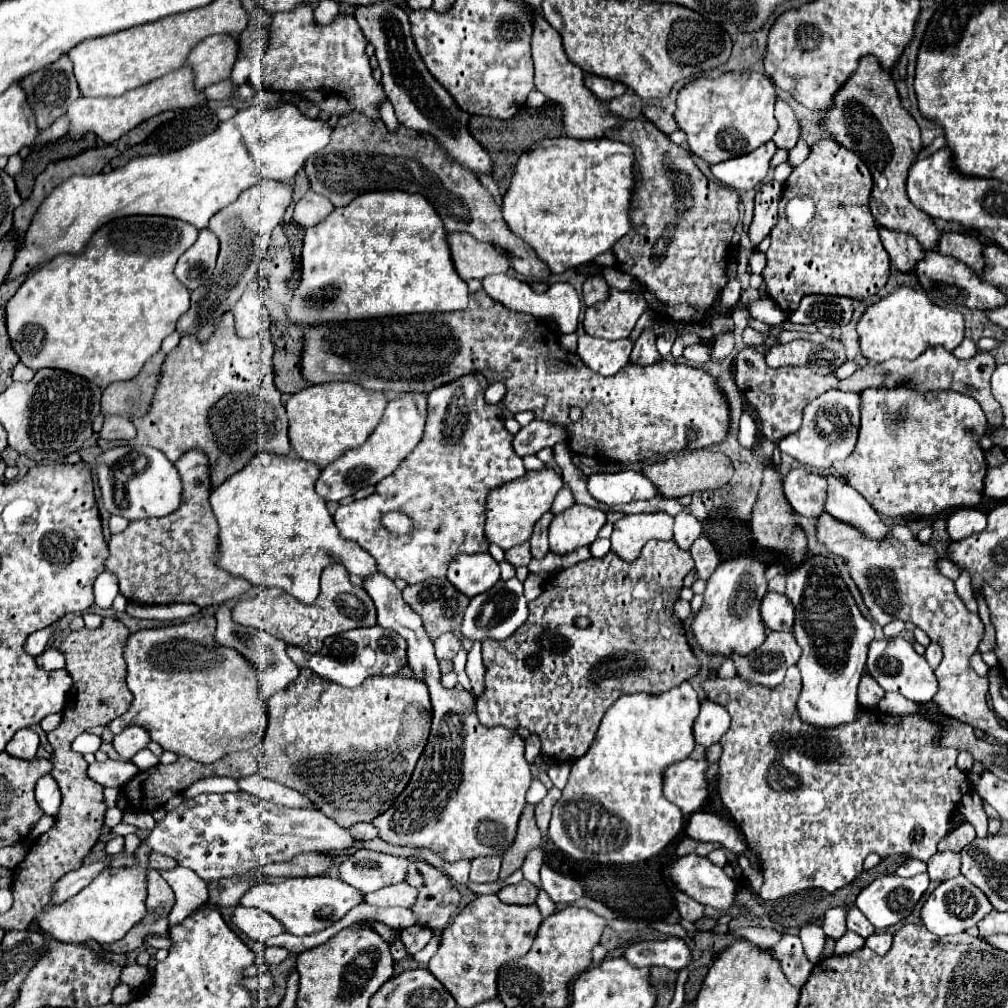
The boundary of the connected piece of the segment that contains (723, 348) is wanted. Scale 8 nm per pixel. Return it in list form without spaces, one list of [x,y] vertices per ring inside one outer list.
[[[723,335],[721,339],[717,339],[711,359],[713,359],[713,361],[721,361],[723,357],[727,357],[727,355],[733,351],[733,343],[735,343],[733,335]]]

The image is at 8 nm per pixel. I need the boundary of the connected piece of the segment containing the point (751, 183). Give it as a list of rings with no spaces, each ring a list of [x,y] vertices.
[[[769,141],[755,151],[711,165],[713,175],[727,187],[737,189],[737,191],[747,191],[753,189],[757,183],[761,183],[769,171],[769,161],[775,153],[775,143]]]

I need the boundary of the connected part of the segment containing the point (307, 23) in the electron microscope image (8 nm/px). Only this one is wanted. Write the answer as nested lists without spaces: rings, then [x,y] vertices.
[[[309,5],[297,7],[297,11],[273,15],[269,47],[263,55],[253,57],[251,83],[257,89],[299,93],[327,115],[361,113],[369,119],[381,119],[379,105],[387,95],[381,83],[373,79],[365,47],[367,39],[353,15],[337,15],[331,25],[319,25]]]

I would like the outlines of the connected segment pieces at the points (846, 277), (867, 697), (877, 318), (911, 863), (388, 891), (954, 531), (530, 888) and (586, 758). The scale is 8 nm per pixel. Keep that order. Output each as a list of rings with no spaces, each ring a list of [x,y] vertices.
[[[821,139],[811,145],[809,157],[793,169],[785,181],[783,197],[778,204],[779,221],[771,231],[771,247],[765,253],[767,265],[763,269],[767,293],[789,315],[793,313],[803,295],[845,295],[851,299],[867,299],[889,279],[889,255],[881,245],[875,217],[869,211],[869,195],[873,177],[869,167],[857,153],[845,149],[835,139]]]
[[[867,673],[861,677],[861,683],[859,683],[859,693],[857,693],[857,699],[863,707],[875,707],[879,703],[879,699],[883,697],[883,689],[879,687],[879,683],[875,683],[873,677],[869,677]]]
[[[897,287],[887,299],[867,307],[861,321],[857,323],[861,351],[871,363],[883,363],[891,357],[917,359],[927,347],[937,345],[953,351],[963,341],[963,331],[965,325],[961,313],[933,305],[923,293],[911,287]]]
[[[905,859],[899,867],[897,867],[897,875],[899,877],[911,877],[911,875],[917,875],[917,873],[925,873],[927,871],[927,865],[923,861],[917,861],[917,859]]]
[[[409,883],[389,885],[365,895],[365,903],[377,907],[411,907],[415,901],[417,901],[417,889],[413,889]]]
[[[965,507],[955,509],[947,517],[947,533],[951,541],[959,541],[973,533],[981,533],[985,529],[985,523],[987,523],[987,517],[979,509],[965,509]]]
[[[519,881],[515,885],[507,885],[503,887],[497,897],[503,901],[503,903],[513,903],[513,905],[531,905],[535,903],[537,899],[537,889],[535,885],[531,885],[529,881]]]
[[[689,681],[659,695],[633,693],[617,699],[613,707],[609,707],[609,711],[605,713],[589,751],[579,757],[571,767],[569,783],[563,789],[557,807],[553,809],[553,819],[549,827],[551,841],[563,853],[577,861],[617,865],[647,861],[657,855],[665,845],[669,845],[683,827],[683,813],[677,805],[665,799],[663,773],[669,763],[673,765],[691,755],[695,747],[693,721],[697,713],[699,697]]]

